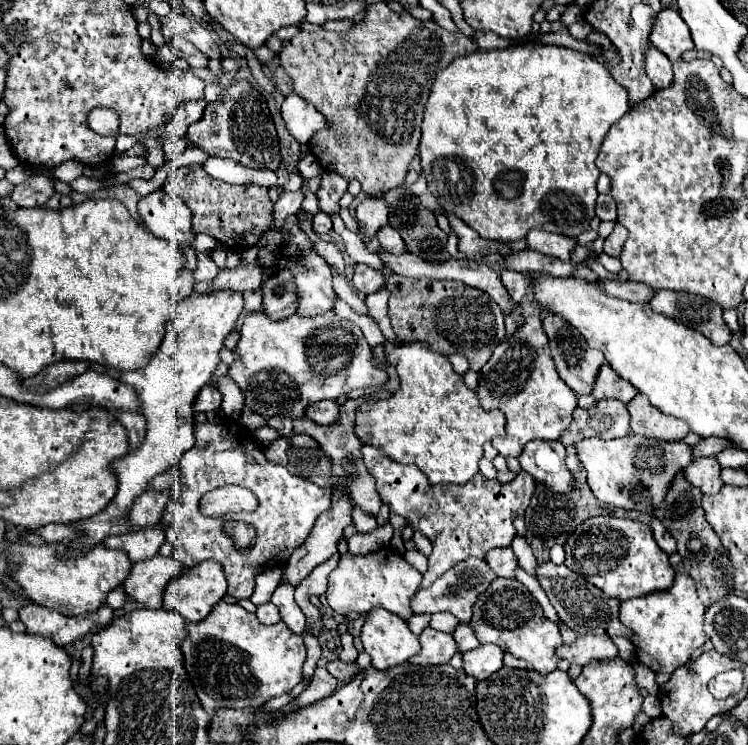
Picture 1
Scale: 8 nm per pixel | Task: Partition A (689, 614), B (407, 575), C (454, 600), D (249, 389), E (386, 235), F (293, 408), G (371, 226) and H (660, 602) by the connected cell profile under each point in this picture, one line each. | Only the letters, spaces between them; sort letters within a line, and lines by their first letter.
A H
B
C
D F
E
G

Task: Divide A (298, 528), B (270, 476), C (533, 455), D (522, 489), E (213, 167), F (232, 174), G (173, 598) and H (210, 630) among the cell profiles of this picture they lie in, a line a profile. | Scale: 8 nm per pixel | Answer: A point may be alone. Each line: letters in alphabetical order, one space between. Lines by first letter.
A B
C
D
E F
G
H

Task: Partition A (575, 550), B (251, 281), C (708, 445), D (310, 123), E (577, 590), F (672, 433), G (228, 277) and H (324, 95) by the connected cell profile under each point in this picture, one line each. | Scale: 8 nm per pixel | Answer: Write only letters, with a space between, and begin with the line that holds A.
A
B G
C
D
E
F
H

